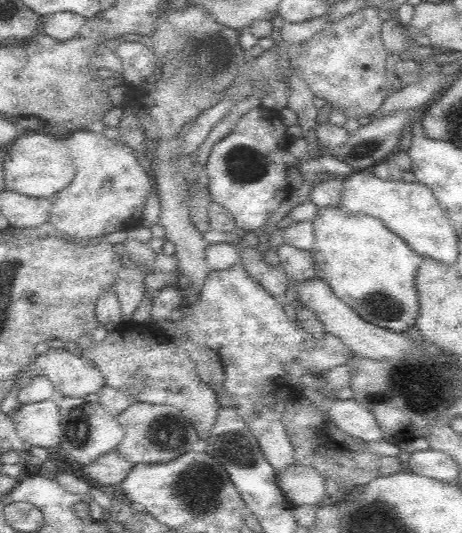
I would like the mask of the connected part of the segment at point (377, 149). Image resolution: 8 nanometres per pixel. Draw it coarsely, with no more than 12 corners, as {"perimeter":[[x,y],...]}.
{"perimeter":[[375,115],[330,154],[353,173],[371,170],[399,146],[411,117]]}

